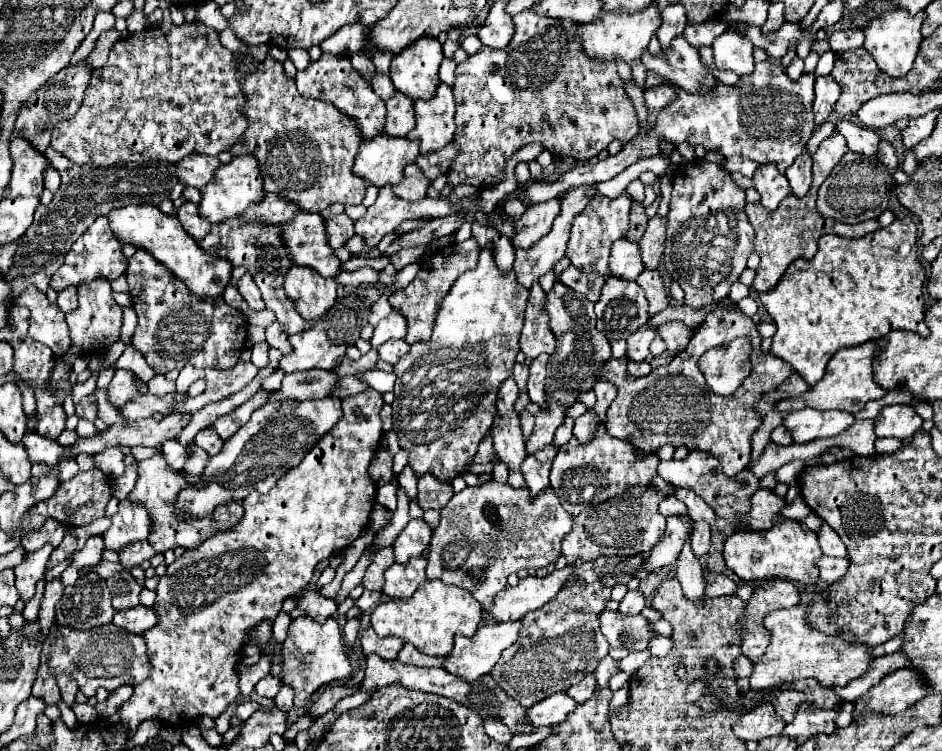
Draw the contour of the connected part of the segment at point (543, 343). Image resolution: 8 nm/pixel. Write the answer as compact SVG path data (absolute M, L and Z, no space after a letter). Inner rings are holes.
M535 283L535 287L529 289L525 321L523 321L523 331L519 339L519 347L527 359L535 359L541 353L551 355L555 351L555 337L547 325L543 303L545 303L545 291L541 289L539 283Z

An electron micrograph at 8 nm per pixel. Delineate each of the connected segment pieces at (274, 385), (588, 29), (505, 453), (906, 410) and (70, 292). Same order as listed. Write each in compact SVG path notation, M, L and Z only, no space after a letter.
M279 369L273 371L273 373L271 373L263 383L261 383L261 389L263 389L263 391L275 391L275 389L279 389L283 377L285 377L283 371L279 371Z
M655 1L639 11L639 13L599 13L591 23L579 25L577 35L583 41L583 49L587 55L597 57L601 61L613 61L615 57L623 57L629 65L637 59L641 59L641 53L647 49L651 35L659 29L661 23L661 13L655 7Z
M509 377L497 393L499 421L491 427L493 447L499 455L499 459L503 463L507 463L507 467L509 467L507 483L511 483L511 487L523 487L525 485L525 479L519 471L519 467L525 459L525 439L521 435L519 415L513 409L513 403L515 403L517 395L519 395L517 383L515 383L513 377Z
M909 405L883 407L883 411L875 419L875 435L897 437L903 441L907 437L913 437L913 433L921 429L921 423L921 417Z
M67 287L65 291L61 291L59 297L57 297L57 305L65 313L73 311L77 307L77 289L75 287Z

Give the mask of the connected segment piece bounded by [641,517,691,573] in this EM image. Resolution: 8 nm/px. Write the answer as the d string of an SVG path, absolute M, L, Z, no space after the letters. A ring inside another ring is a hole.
M667 517L667 529L665 529L665 535L663 539L659 539L659 543L649 551L649 557L645 557L645 563L643 563L643 571L651 573L651 571L659 571L667 565L671 565L685 539L691 535L691 523L685 525L681 519L677 517Z

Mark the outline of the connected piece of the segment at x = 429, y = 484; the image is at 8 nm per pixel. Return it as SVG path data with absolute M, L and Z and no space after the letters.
M423 475L419 479L419 507L427 509L443 509L453 495L449 483L437 481L433 475Z

